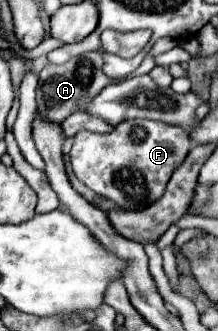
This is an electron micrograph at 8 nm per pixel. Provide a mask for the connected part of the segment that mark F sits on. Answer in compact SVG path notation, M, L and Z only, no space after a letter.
M136 118L120 122L110 134L78 132L70 160L74 174L96 194L116 202L122 210L142 210L164 194L172 172L184 162L190 148L192 140L182 128Z

